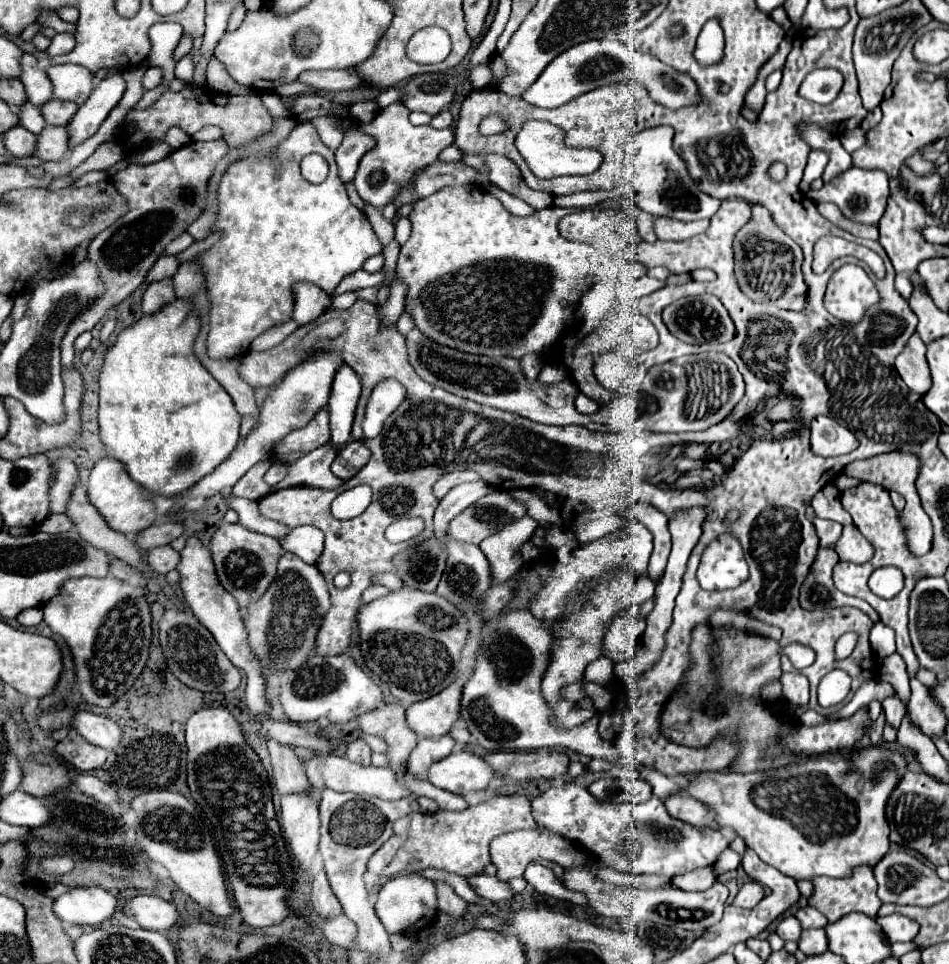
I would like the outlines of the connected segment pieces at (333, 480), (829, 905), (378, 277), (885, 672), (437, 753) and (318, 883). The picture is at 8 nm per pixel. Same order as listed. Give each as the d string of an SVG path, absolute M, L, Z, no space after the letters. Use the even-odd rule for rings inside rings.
M323 445L319 449L313 449L293 465L289 465L289 473L279 485L275 485L271 491L279 491L283 487L319 487L319 489L335 489L341 487L343 481L331 473L331 463L335 459L337 449L333 445Z
M855 869L855 877L825 881L815 879L815 893L809 905L819 909L829 923L839 921L843 915L861 911L869 917L877 917L881 901L877 897L877 881L873 869Z
M363 269L347 275L333 291L333 297L335 295L341 295L341 293L347 293L347 291L357 291L357 289L363 289L363 287L379 287L381 283L385 281L385 271L379 271L379 273L367 273Z
M895 653L885 659L879 659L879 663L881 663L881 681L891 683L897 689L899 697L903 697L904 705L907 706L911 689L909 689L909 673L905 669L905 661Z
M451 735L431 739L425 737L417 743L417 747L409 755L409 771L421 779L427 779L427 765L439 761L441 757L447 757L455 747L455 739Z
M317 873L313 879L311 903L313 903L313 909L319 913L319 917L323 917L323 919L331 919L331 917L337 917L343 913L339 899L333 895L325 873Z

